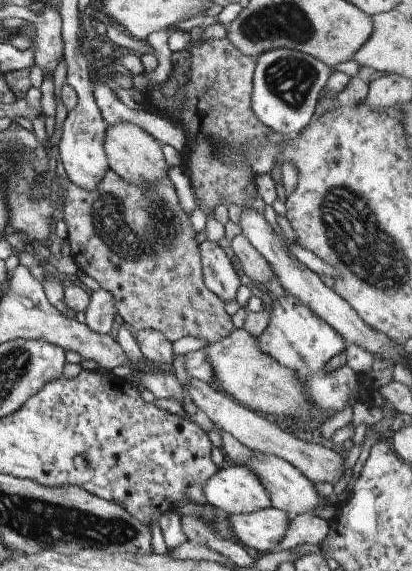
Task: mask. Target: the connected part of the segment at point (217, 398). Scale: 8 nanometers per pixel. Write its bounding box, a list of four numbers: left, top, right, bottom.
[187,378,346,485]

